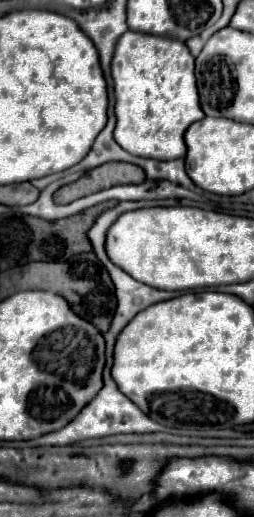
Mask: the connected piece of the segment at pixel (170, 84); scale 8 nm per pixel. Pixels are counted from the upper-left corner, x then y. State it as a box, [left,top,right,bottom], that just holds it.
[112,30,204,160]

